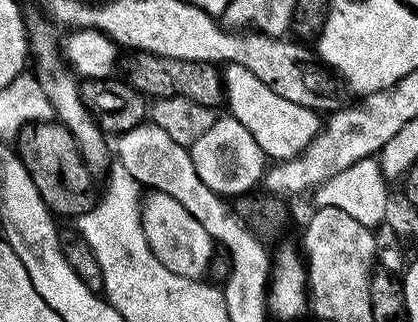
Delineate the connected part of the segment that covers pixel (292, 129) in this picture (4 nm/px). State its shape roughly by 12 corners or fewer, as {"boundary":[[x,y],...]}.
{"boundary":[[247,67],[223,69],[223,101],[266,158],[290,161],[322,128]]}

